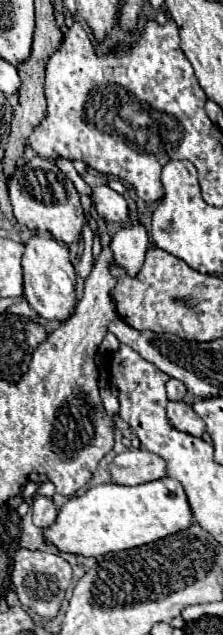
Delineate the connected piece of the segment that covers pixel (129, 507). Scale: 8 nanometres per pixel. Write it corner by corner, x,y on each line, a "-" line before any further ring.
159,478
139,486
101,484
89,488
83,496
71,498
61,510
53,526
47,528
45,538
63,552
81,556
101,556
137,548
169,534
181,532
193,524
193,512
187,502
181,482
173,478

